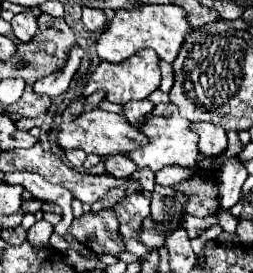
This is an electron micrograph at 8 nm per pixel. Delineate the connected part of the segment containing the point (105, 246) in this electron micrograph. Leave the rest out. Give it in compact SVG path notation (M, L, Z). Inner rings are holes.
M102 209L98 213L84 213L74 219L70 233L94 253L116 255L124 251L124 243L118 237L118 219L112 209Z

